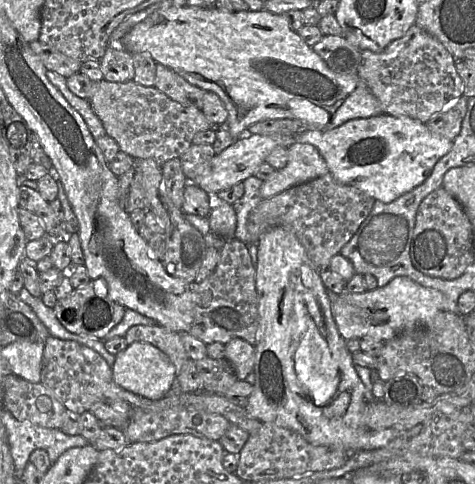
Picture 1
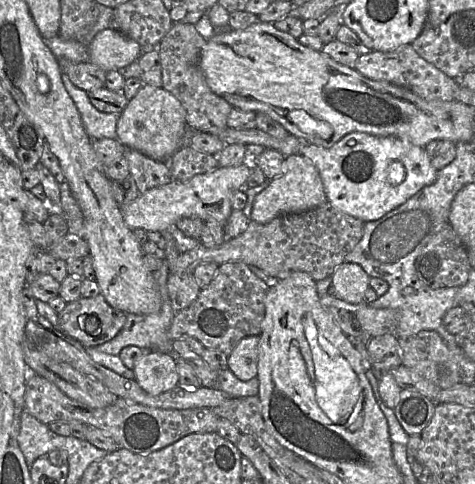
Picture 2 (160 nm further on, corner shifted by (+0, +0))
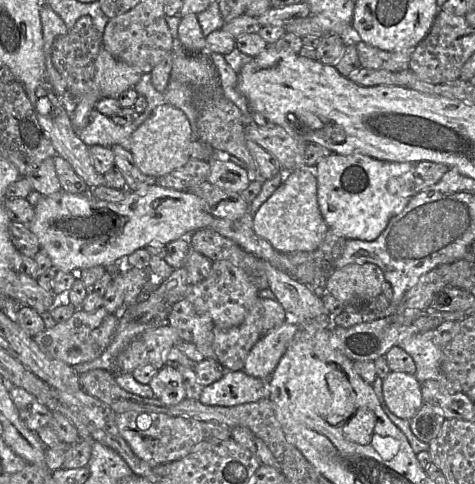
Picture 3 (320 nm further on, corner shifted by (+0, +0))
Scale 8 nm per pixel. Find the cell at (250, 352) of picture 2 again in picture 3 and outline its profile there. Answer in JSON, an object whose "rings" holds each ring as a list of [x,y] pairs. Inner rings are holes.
{"rings":[[[292,319],[268,332],[254,344],[242,370],[252,377],[268,379],[298,332],[299,324]]]}

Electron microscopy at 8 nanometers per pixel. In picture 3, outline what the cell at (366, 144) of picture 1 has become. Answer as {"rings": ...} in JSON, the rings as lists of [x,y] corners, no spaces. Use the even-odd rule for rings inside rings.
{"rings":[[[331,153],[321,159],[314,168],[317,179],[317,200],[329,229],[346,240],[375,240],[384,231],[389,220],[402,211],[415,195],[414,167],[415,163],[382,161],[359,153],[351,155]]]}

